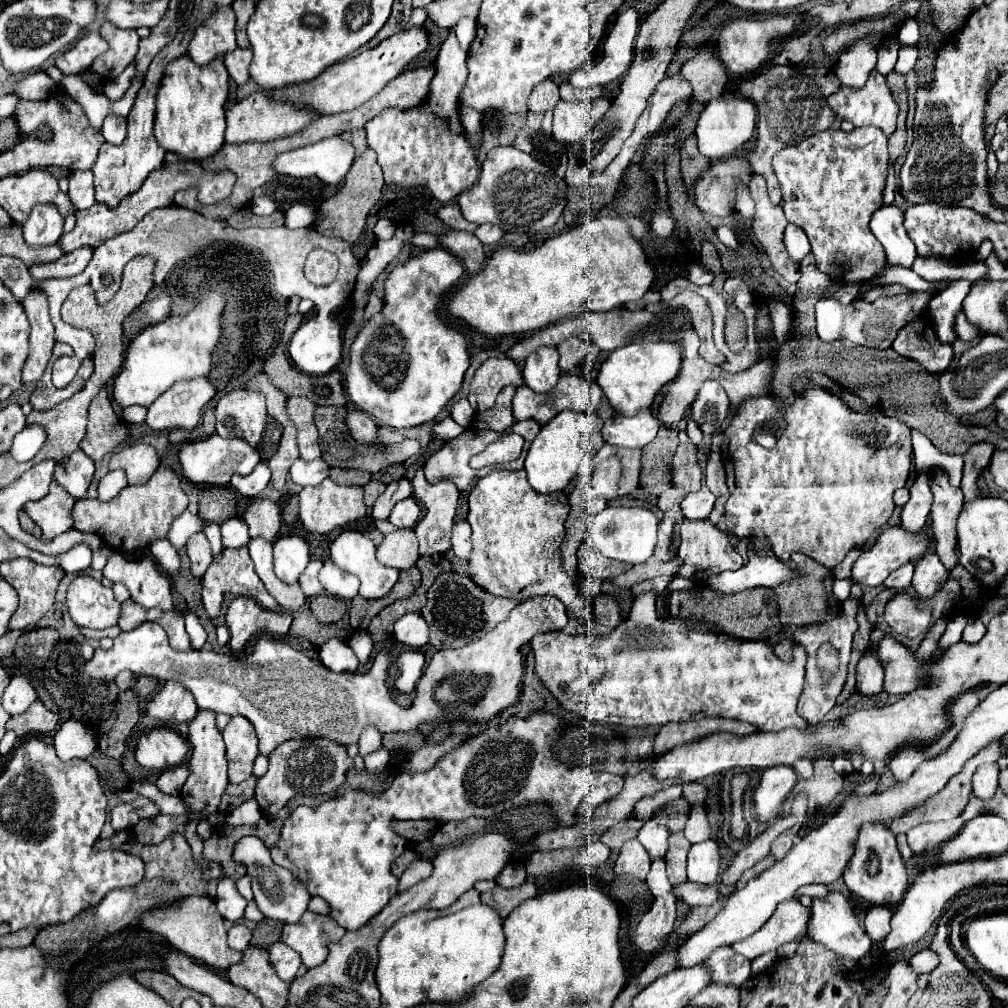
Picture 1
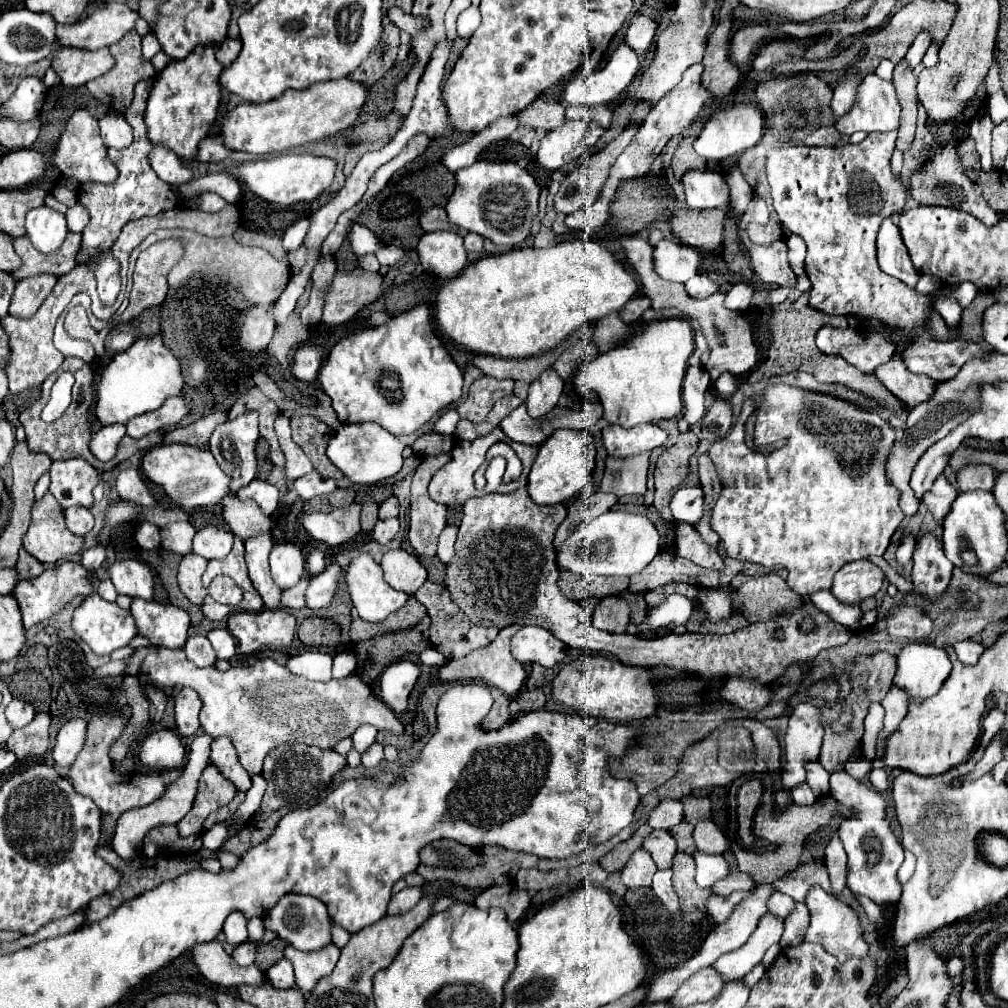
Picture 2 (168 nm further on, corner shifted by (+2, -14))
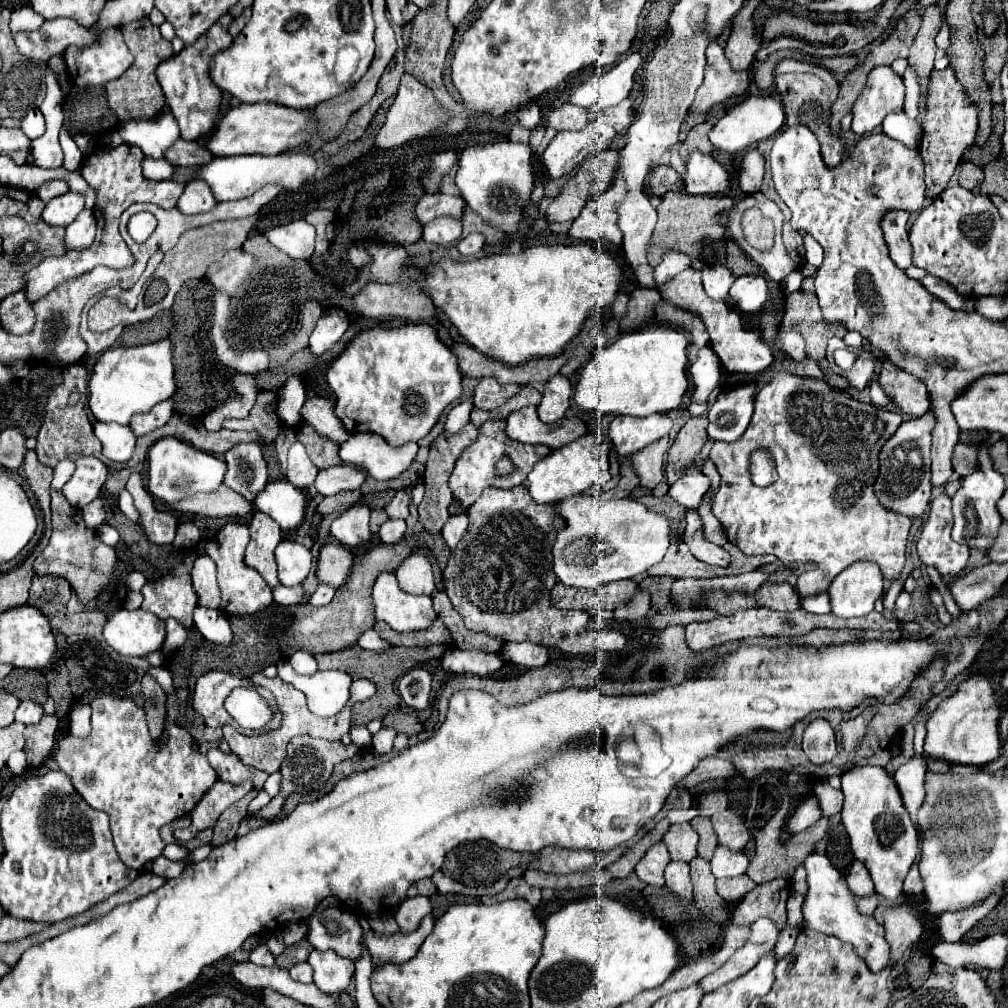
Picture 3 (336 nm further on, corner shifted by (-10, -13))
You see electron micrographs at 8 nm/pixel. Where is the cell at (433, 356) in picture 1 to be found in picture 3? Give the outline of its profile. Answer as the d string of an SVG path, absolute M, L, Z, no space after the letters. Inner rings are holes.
M427 323L399 329L365 329L333 361L327 383L337 403L335 413L351 433L379 433L391 445L419 441L439 421L447 405L463 395L457 357Z

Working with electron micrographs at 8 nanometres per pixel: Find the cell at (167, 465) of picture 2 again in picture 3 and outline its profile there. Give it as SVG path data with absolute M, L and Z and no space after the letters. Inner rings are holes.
M167 437L167 439L159 439L147 453L147 461L149 461L149 491L167 501L167 503L175 503L181 501L181 497L189 497L195 493L205 493L205 491L215 491L225 477L225 461L195 449L193 445L179 441L175 437Z

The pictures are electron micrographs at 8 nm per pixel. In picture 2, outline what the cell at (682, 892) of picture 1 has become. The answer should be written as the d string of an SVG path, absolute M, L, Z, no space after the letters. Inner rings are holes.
M735 892L735 894L731 894L731 896L711 896L709 900L707 900L707 910L709 910L709 914L711 914L711 918L717 922L717 924L721 924L721 922L725 922L729 916L731 916L731 912L735 910L735 906L741 902L741 900L745 900L749 894L747 892Z

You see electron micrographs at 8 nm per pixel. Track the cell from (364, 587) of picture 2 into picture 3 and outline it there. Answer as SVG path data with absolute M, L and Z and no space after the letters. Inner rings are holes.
M381 573L373 585L373 601L375 601L375 619L385 621L395 631L415 631L415 629L427 629L433 619L437 617L431 607L431 597L423 595L409 595L403 593L397 585L397 579L393 573Z

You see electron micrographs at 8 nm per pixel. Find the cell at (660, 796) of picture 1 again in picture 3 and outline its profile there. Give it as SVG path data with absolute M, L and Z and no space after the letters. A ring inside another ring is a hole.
M689 807L689 809L675 809L675 811L669 811L669 813L667 813L667 819L669 819L671 823L687 823L687 821L691 821L691 819L697 817L697 815L699 815L697 807Z

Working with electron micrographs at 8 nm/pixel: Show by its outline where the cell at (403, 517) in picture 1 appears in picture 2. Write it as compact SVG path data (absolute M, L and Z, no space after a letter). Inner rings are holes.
M379 520L373 528L373 540L377 540L379 544L387 544L395 538L395 534L399 532L399 520Z

